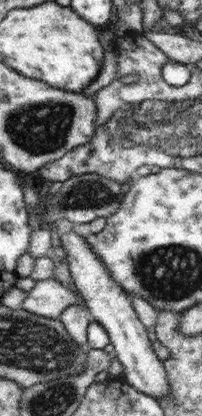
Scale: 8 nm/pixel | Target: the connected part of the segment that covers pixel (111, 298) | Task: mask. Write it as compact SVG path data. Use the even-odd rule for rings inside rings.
M59 223L60 246L67 252L68 271L76 288L83 298L85 306L94 318L108 333L108 339L113 347L114 357L122 364L123 380L132 385L137 392L149 396L166 397L168 386L162 361L153 352L149 332L139 322L132 309L131 299L124 290L112 279L108 268L98 259L90 244L79 234L74 233L70 225Z

